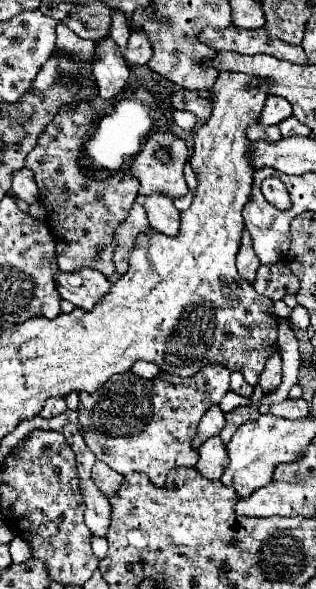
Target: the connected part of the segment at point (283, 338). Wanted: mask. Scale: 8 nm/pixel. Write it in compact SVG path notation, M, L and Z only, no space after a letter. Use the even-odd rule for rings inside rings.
M280 320L280 326L278 326L278 348L280 348L280 356L282 357L282 375L284 375L284 380L278 386L278 390L274 390L272 394L262 398L264 404L278 404L278 402L286 400L291 388L298 381L300 352L298 352L298 340L296 340L292 328L288 326L288 320Z

